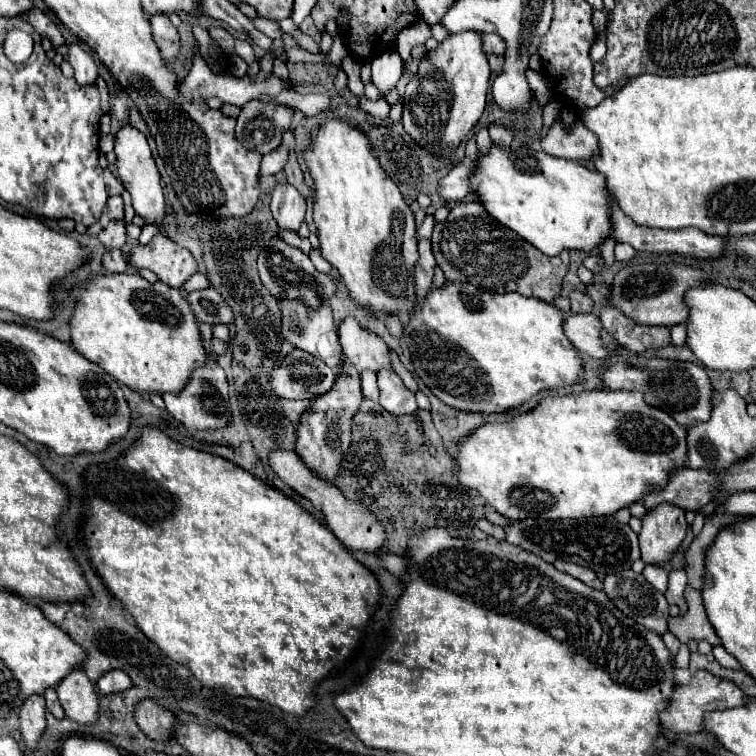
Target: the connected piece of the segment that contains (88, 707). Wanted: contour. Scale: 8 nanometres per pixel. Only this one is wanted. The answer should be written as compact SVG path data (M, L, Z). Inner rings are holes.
M81 667L73 669L65 679L61 679L61 683L57 685L57 693L69 719L75 719L83 725L97 721L99 695Z

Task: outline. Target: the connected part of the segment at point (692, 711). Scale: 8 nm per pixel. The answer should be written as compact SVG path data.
M701 669L701 671L693 673L689 683L675 685L669 707L665 711L661 711L659 719L661 719L663 729L667 729L671 733L697 733L703 729L703 713L715 711L715 709L737 707L743 701L745 701L745 693L735 683L721 679L721 677L715 677L713 673Z

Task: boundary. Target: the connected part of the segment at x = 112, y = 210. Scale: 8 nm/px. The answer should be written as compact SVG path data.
M109 197L107 205L105 205L105 211L101 213L99 223L101 223L103 227L107 227L107 223L109 223L111 219L119 219L119 221L123 219L123 199L121 199L121 197Z

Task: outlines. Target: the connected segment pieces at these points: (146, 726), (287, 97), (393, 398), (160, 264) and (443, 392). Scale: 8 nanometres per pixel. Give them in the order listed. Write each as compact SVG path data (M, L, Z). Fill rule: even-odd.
M143 699L141 703L137 703L135 721L149 739L169 741L171 729L175 725L175 715L157 705L153 699Z
M283 91L283 93L279 93L277 103L285 103L293 109L299 109L303 115L315 115L329 107L329 97L325 97L321 93L301 95L297 91Z
M377 371L377 383L379 383L379 403L385 411L393 413L393 415L411 415L413 411L417 411L417 403L415 403L415 395L403 385L403 381L391 371Z
M155 235L149 245L133 247L127 255L127 263L137 271L153 271L169 287L181 287L193 273L197 273L193 255L165 235Z
M451 283L433 287L423 303L409 315L401 341L411 351L417 377L445 405L461 411L501 413L527 403L535 393L553 387L565 387L581 379L581 355L563 335L563 313L551 303L523 297L519 293L489 293L469 283Z

